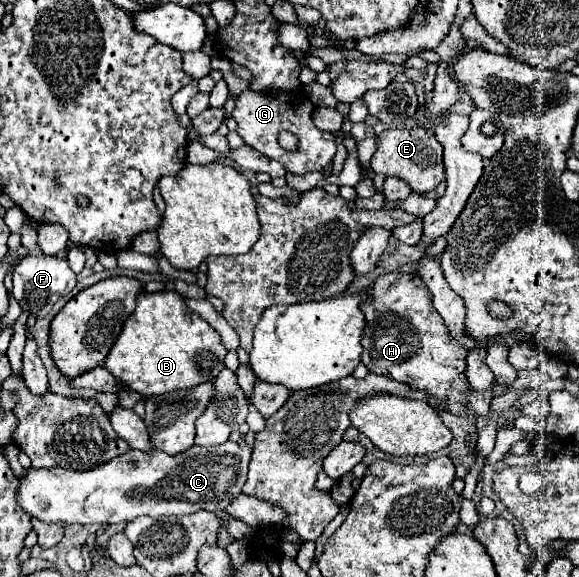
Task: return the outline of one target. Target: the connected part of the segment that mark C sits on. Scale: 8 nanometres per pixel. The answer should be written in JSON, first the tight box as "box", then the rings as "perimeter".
{"box":[16,441,252,525],"perimeter":[[[226,441],[216,447],[200,447],[192,445],[188,451],[182,451],[180,455],[168,455],[164,451],[136,451],[130,449],[124,455],[118,455],[116,459],[90,469],[90,471],[70,471],[70,469],[34,469],[30,467],[20,479],[16,489],[16,501],[20,507],[44,521],[44,523],[96,523],[96,525],[110,525],[110,523],[128,523],[140,515],[150,515],[154,519],[166,517],[166,515],[188,515],[200,509],[216,511],[220,507],[226,507],[242,489],[246,475],[248,475],[248,463],[250,463],[252,449],[248,445],[240,447],[238,443]]]}

